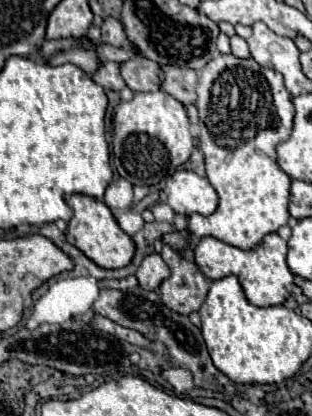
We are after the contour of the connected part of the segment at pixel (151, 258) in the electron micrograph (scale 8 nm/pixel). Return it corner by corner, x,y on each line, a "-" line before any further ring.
151,253
143,259
141,267
137,269
137,281
143,289
147,291
155,291
163,279
167,279
171,275
171,269
169,265
161,259
159,253

